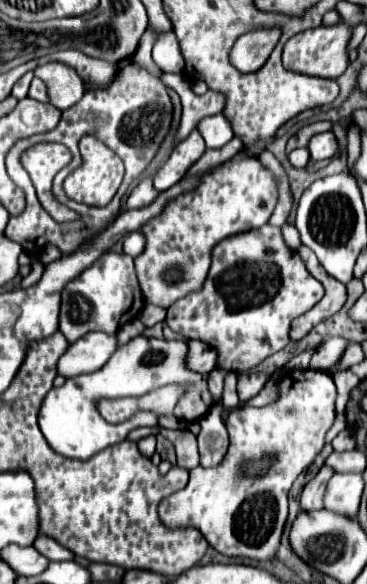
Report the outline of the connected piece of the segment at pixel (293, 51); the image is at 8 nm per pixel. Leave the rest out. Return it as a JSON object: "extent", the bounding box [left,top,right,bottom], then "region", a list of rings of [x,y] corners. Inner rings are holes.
{"extent":[283,22,351,78],"region":[[[339,22],[335,26],[319,26],[305,30],[297,36],[293,36],[285,48],[283,48],[283,66],[287,70],[297,70],[309,76],[323,76],[323,78],[339,78],[347,66],[349,66],[349,40],[351,40],[351,28],[345,22]]]}

